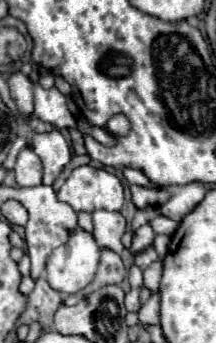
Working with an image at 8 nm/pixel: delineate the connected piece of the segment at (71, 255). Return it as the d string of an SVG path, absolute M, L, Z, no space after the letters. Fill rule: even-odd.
M77 228L71 240L55 248L47 258L47 282L53 290L73 294L89 286L97 274L101 248L95 244L93 234Z

